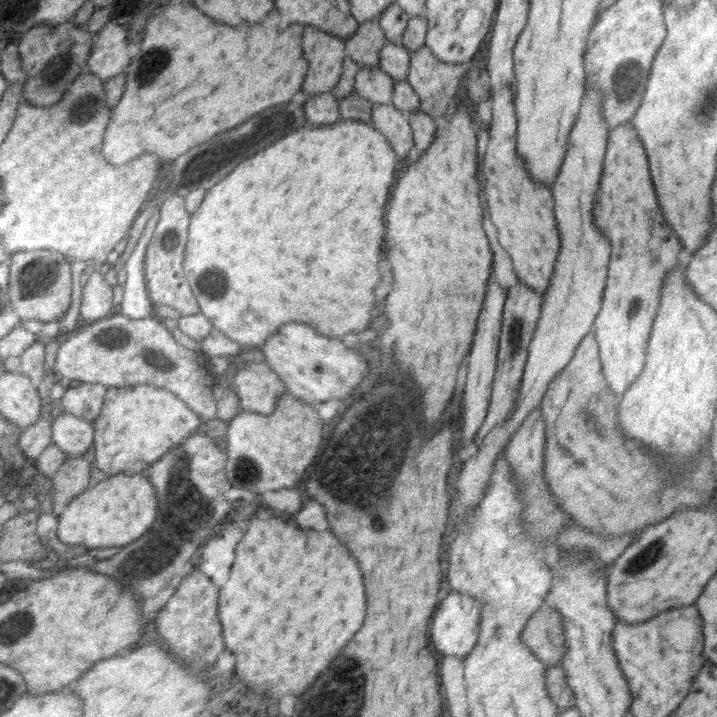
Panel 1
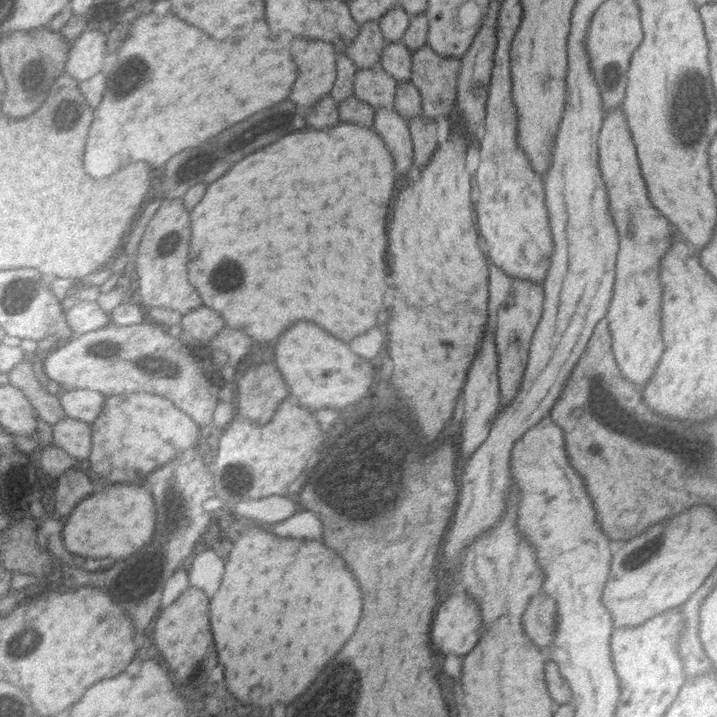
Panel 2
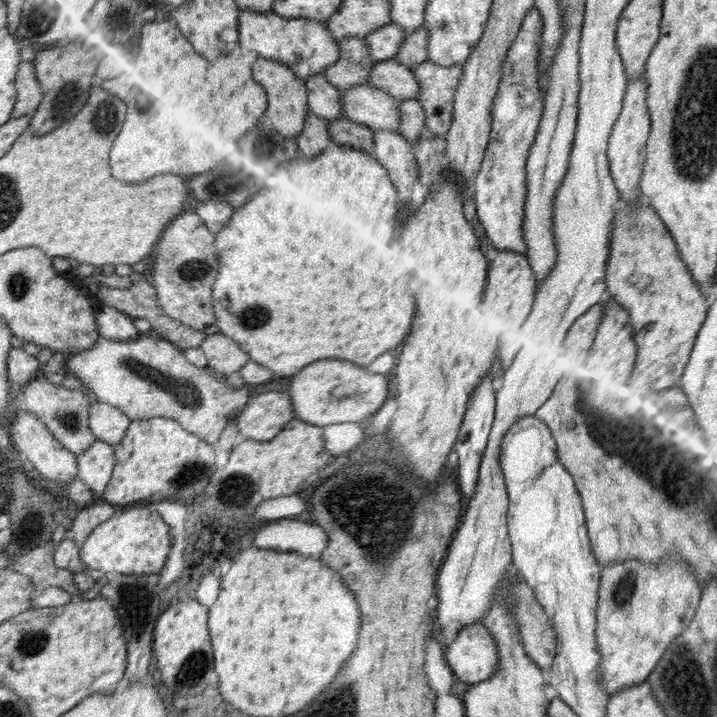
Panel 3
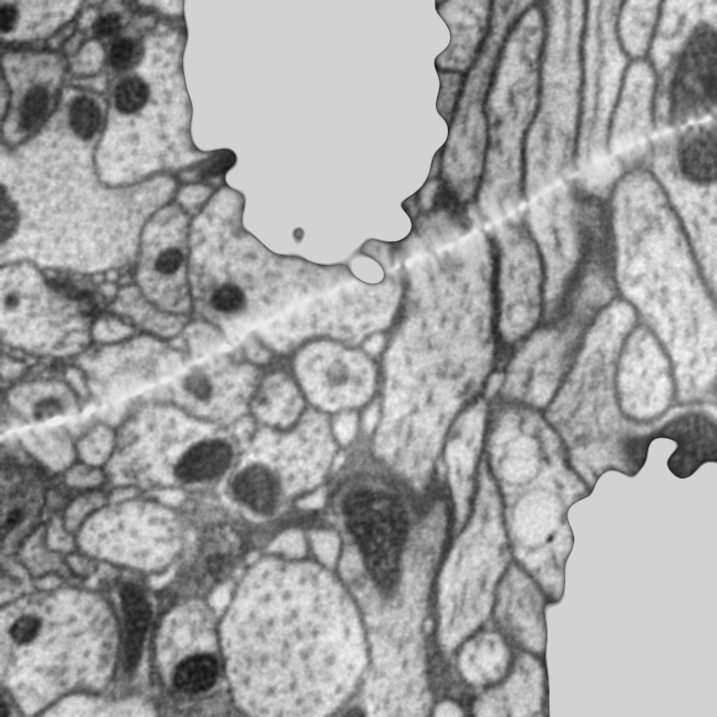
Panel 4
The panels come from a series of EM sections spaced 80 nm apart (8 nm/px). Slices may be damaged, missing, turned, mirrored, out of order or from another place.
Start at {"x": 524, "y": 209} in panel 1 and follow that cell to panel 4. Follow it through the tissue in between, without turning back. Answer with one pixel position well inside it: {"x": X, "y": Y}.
{"x": 513, "y": 99}

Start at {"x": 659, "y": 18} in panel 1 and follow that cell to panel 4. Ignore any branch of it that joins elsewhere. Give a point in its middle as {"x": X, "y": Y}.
{"x": 641, "y": 11}

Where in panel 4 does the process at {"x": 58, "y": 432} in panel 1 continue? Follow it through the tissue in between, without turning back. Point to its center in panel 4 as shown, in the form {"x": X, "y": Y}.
{"x": 94, "y": 450}

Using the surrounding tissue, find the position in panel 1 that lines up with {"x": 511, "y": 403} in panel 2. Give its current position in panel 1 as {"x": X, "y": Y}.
{"x": 502, "y": 408}

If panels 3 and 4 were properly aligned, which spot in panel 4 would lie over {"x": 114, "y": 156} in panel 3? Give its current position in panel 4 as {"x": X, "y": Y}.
{"x": 96, "y": 157}

